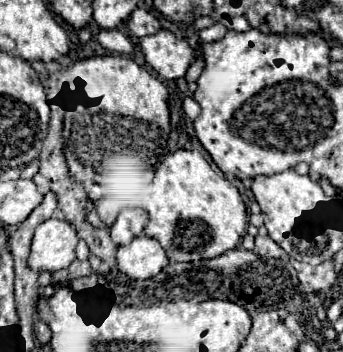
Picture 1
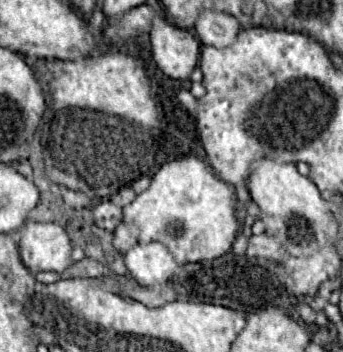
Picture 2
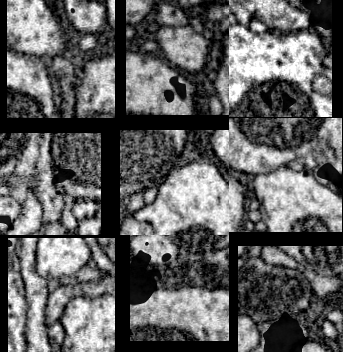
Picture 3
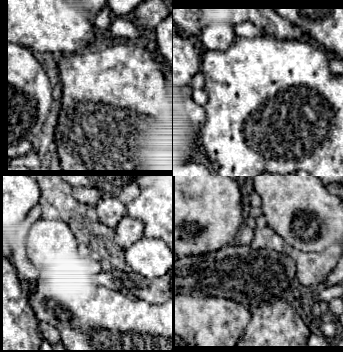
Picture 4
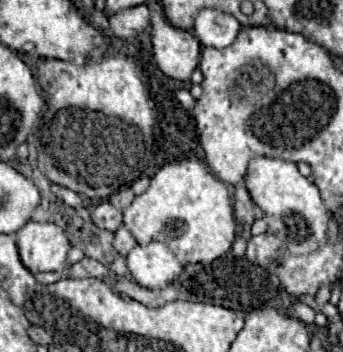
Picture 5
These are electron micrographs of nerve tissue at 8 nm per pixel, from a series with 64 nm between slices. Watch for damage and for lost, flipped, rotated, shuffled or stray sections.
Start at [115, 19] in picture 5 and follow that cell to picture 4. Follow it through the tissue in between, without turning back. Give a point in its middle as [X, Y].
[150, 13]

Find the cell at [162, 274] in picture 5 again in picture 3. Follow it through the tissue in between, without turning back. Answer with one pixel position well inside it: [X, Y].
[156, 248]

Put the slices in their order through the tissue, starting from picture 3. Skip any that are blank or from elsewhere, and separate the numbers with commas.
3, 1, 4, 2, 5

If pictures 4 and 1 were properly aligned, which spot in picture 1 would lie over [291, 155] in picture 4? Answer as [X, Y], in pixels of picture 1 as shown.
[293, 147]

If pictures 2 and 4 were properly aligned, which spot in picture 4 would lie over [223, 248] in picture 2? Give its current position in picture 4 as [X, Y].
[226, 241]

